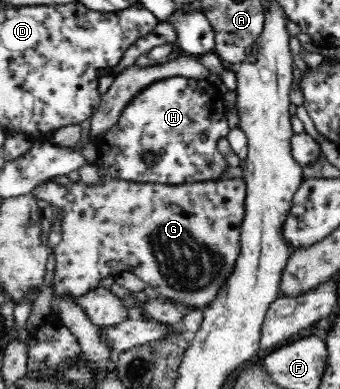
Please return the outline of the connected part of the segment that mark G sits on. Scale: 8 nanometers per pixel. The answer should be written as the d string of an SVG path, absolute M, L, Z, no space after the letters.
M108 175L102 182L89 186L80 180L69 185L41 183L31 194L48 202L62 216L62 240L54 249L53 292L77 298L97 288L110 275L130 272L167 301L188 304L202 311L234 271L241 246L240 228L246 213L245 187L243 178L166 185L116 180Z

